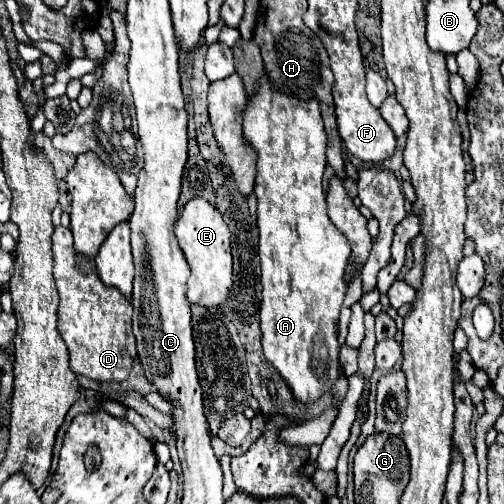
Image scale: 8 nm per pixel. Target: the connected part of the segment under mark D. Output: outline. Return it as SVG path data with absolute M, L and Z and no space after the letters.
M58 226L52 234L52 252L54 252L54 280L60 294L60 306L58 306L58 330L70 350L70 368L86 378L98 380L98 382L120 382L126 380L132 362L136 358L136 340L132 334L132 304L126 296L120 296L120 290L108 288L98 276L96 266L92 260L80 256L74 250L72 244L72 230Z

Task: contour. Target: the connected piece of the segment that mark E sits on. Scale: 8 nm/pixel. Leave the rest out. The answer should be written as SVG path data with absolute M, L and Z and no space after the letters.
M192 198L180 212L174 226L178 244L190 264L192 276L188 280L188 300L198 306L220 306L226 302L232 290L232 252L230 230L222 220L222 214L204 198Z

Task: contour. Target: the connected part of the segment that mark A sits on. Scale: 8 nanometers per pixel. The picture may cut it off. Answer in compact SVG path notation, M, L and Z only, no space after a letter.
M264 76L258 84L256 96L250 98L244 110L244 138L258 152L256 196L258 196L258 230L260 230L260 268L262 268L262 348L266 360L278 370L294 400L320 400L340 376L340 342L338 316L346 294L346 268L350 262L350 244L344 234L328 220L328 204L322 188L322 174L326 166L326 132L316 100L300 102L278 92Z

